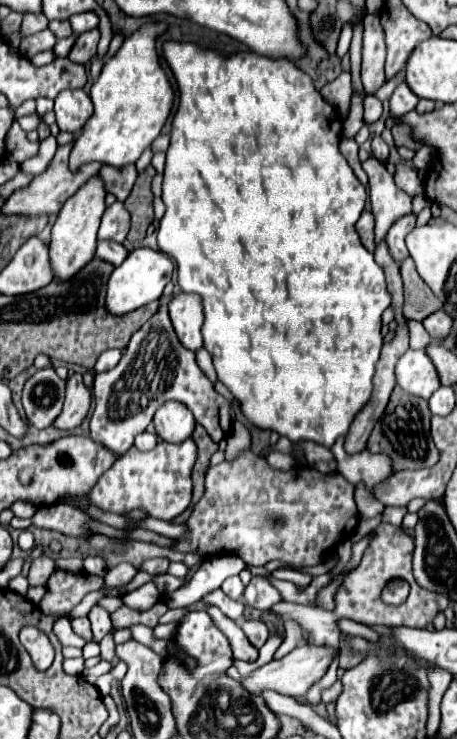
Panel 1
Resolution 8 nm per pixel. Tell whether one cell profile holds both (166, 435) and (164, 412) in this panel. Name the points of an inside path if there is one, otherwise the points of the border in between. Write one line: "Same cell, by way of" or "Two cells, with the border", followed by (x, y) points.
Same cell, by way of (166, 424)

